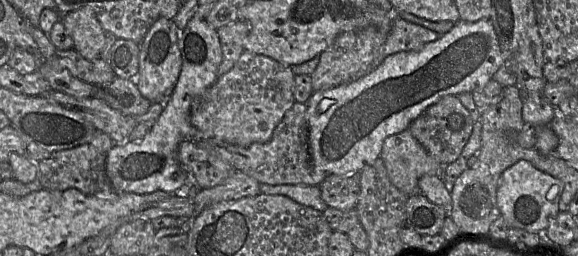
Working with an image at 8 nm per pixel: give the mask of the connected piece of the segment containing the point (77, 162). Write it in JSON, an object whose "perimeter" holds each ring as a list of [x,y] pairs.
{"perimeter":[[[96,130],[86,143],[56,152],[50,158],[38,162],[37,180],[49,190],[62,191],[74,188],[85,194],[110,194],[115,189],[106,173],[106,159],[108,152],[115,144],[108,134]]]}

